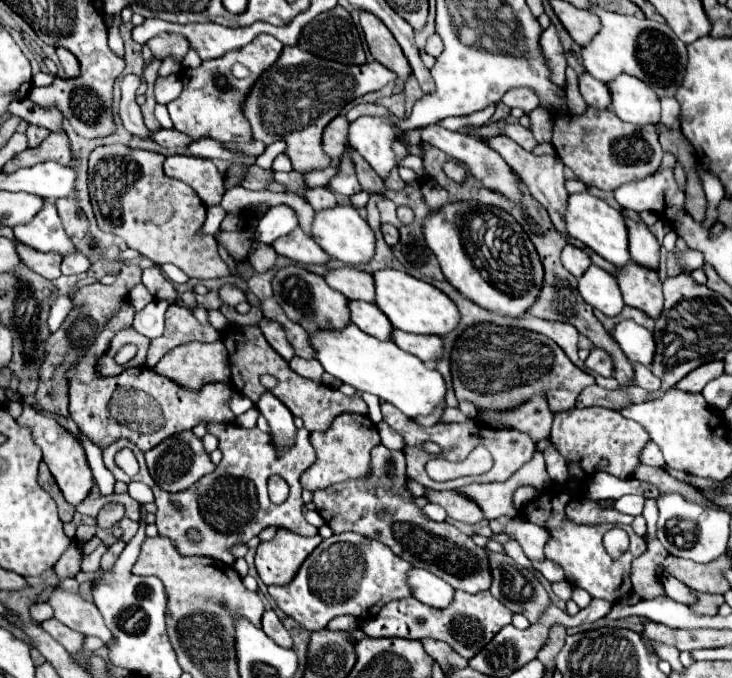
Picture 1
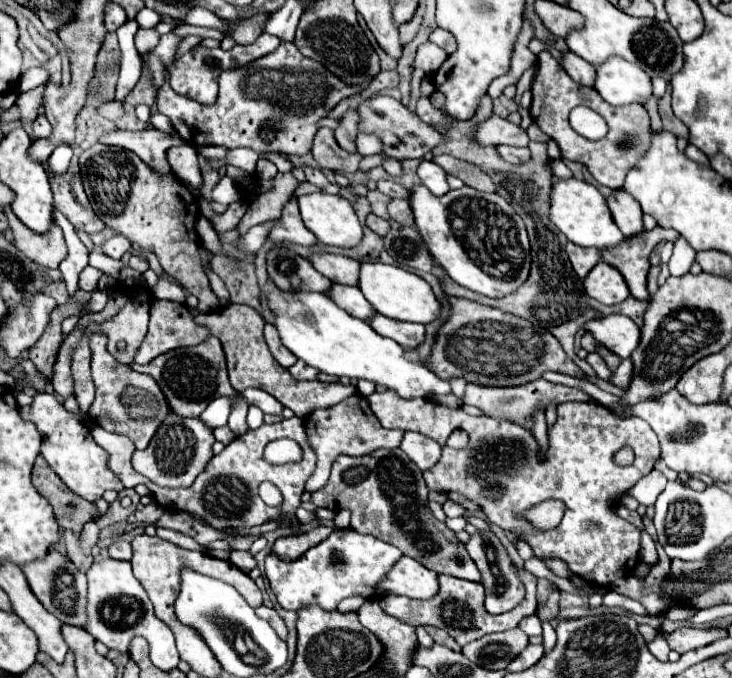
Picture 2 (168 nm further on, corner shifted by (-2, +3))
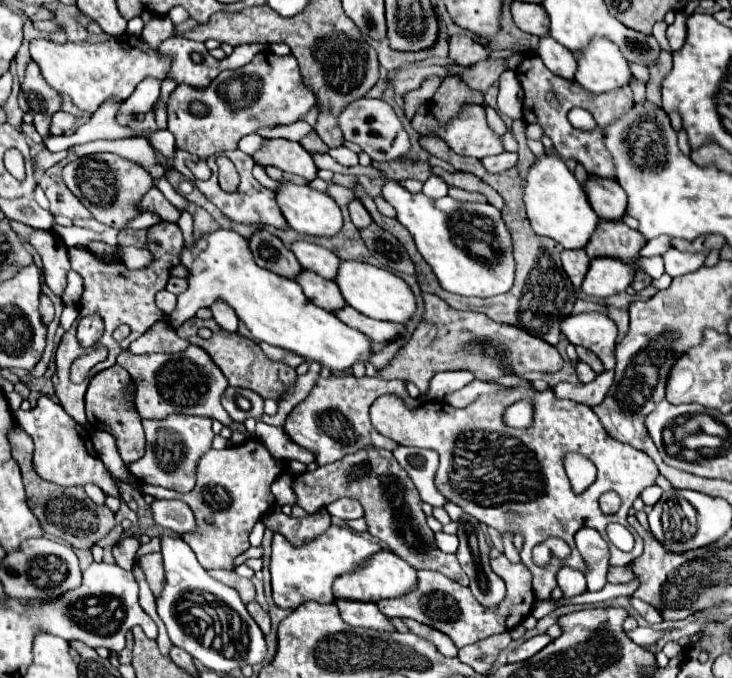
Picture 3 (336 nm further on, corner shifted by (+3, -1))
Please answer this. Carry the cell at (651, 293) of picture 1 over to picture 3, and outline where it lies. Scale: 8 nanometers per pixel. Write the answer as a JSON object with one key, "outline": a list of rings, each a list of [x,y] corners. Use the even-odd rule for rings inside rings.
{"outline":[[[600,219],[592,239],[586,245],[586,253],[590,259],[612,257],[624,263],[634,263],[644,245],[646,239],[642,233],[626,227],[622,221]]]}

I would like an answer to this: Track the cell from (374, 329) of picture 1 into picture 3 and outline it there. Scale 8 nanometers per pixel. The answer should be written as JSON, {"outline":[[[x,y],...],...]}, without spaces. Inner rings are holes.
{"outline":[[[302,271],[302,275],[296,279],[296,283],[304,289],[304,295],[314,305],[318,305],[326,311],[338,311],[338,309],[346,307],[346,301],[334,281],[322,279],[320,275],[310,273],[310,271]]]}

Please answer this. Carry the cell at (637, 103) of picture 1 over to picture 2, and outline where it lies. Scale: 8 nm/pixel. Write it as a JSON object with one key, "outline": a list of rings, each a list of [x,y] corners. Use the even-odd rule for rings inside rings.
{"outline":[[[609,57],[595,71],[595,89],[611,105],[643,103],[651,95],[651,79],[647,73],[623,57]]]}

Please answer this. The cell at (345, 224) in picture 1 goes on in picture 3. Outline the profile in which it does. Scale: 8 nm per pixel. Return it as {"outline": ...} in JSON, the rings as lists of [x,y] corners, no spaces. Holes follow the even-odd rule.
{"outline":[[[280,185],[282,187],[276,193],[276,199],[282,215],[294,231],[312,237],[334,237],[338,231],[342,231],[342,213],[336,201],[326,193],[306,185]]]}

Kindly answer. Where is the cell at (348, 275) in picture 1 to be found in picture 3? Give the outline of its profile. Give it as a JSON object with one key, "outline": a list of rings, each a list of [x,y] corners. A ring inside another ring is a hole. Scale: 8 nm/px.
{"outline":[[[296,241],[296,243],[292,243],[290,251],[296,255],[296,259],[300,261],[302,269],[314,271],[320,277],[330,279],[330,281],[336,279],[340,259],[332,251],[328,251],[328,249],[320,247],[320,245],[308,243],[308,241]]]}

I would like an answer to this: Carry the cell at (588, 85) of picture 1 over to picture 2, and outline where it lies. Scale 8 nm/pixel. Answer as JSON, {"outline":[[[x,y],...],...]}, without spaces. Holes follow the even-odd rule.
{"outline":[[[565,51],[561,57],[561,67],[569,73],[569,77],[581,85],[593,85],[595,83],[595,69],[591,63],[583,61],[573,51]]]}

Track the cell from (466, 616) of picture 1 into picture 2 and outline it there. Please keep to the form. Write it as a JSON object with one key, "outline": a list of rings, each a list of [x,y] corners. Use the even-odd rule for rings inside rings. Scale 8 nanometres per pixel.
{"outline":[[[518,567],[517,574],[526,587],[525,599],[515,609],[511,609],[511,611],[507,611],[503,615],[489,615],[483,609],[483,585],[481,583],[457,579],[457,577],[451,577],[451,575],[439,575],[439,591],[437,591],[435,597],[431,597],[427,601],[409,599],[409,597],[401,597],[401,595],[387,595],[379,603],[381,603],[385,613],[389,613],[393,617],[399,617],[403,623],[409,623],[413,627],[417,627],[417,625],[441,627],[459,645],[467,645],[469,641],[481,639],[487,633],[513,629],[513,627],[519,625],[519,621],[523,617],[535,614],[535,611],[537,611],[537,595],[535,595],[535,591],[537,591],[537,577],[533,573]]]}

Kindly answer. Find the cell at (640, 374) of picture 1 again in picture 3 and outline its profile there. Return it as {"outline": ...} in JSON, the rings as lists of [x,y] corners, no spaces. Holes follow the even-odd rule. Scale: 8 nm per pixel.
{"outline":[[[610,369],[610,371],[600,373],[592,383],[586,383],[586,385],[558,383],[554,387],[554,395],[558,399],[572,399],[572,401],[584,403],[588,407],[594,407],[594,405],[598,405],[606,397],[612,381],[614,381],[614,371]]]}

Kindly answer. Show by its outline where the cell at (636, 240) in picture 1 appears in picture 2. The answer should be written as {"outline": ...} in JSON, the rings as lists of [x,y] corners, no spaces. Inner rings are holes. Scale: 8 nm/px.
{"outline":[[[617,189],[607,197],[607,207],[613,215],[615,225],[619,227],[619,231],[629,237],[635,233],[643,231],[643,213],[639,209],[639,203],[625,191],[625,189]]]}

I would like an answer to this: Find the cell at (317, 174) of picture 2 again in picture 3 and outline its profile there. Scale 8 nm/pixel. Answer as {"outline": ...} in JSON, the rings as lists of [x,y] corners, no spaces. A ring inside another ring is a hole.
{"outline":[[[268,139],[262,151],[254,155],[254,161],[264,167],[274,163],[278,169],[300,175],[306,181],[316,179],[316,173],[318,173],[312,161],[312,155],[300,143],[288,141],[288,139]]]}

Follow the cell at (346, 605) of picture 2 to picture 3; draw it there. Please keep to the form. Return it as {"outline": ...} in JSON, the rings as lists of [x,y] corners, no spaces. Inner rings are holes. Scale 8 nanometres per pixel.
{"outline":[[[384,549],[382,553],[376,553],[366,565],[362,565],[354,573],[340,577],[334,583],[334,595],[338,599],[348,599],[348,601],[374,601],[376,603],[380,599],[402,597],[410,593],[410,589],[416,589],[416,569],[410,567],[406,561],[402,561],[388,549]]]}

